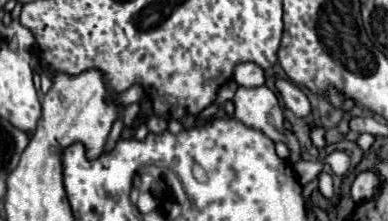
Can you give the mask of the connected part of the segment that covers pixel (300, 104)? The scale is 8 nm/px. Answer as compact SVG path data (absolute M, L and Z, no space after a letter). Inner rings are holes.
M277 80L277 88L279 88L279 92L281 92L281 98L283 98L285 106L287 106L289 110L293 110L295 116L305 118L305 116L311 112L307 96L305 96L295 84L291 84L291 82L287 82L287 80Z

